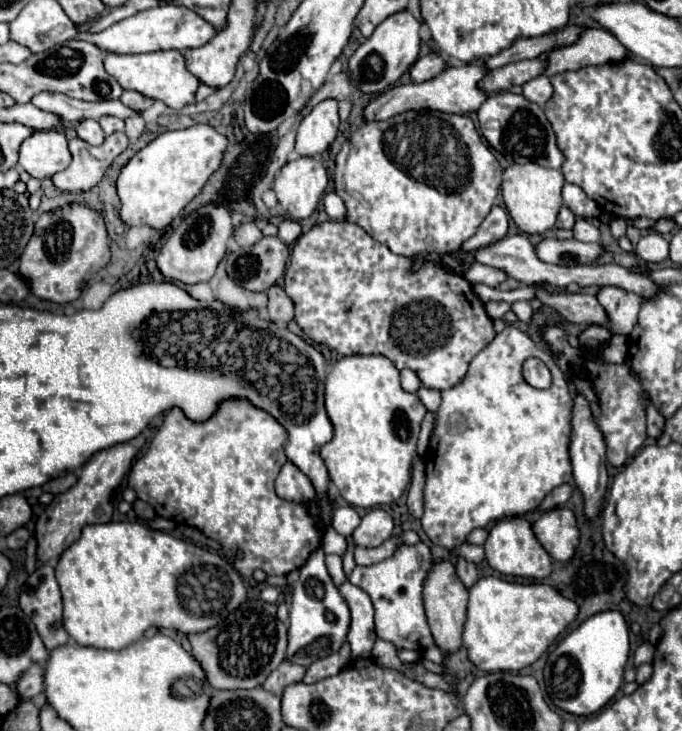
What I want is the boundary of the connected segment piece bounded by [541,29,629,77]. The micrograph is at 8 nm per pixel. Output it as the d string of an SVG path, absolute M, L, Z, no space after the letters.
M585 29L585 35L581 35L581 43L565 47L565 51L553 51L553 55L541 55L541 59L549 59L549 71L545 75L553 77L569 69L619 63L627 55L629 51L609 31Z

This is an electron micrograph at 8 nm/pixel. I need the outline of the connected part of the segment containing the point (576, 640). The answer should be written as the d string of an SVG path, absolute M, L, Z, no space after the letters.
M601 611L593 617L585 619L575 631L571 631L559 645L549 653L545 663L545 687L549 697L553 699L555 707L569 711L573 715L591 715L597 713L607 701L617 693L623 683L623 669L629 657L629 627L621 615L621 611Z

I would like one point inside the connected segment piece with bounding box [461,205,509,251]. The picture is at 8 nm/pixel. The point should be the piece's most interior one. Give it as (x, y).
(494, 228)

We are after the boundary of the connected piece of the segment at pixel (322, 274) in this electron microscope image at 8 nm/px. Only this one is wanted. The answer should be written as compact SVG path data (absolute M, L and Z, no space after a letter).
M325 221L297 239L291 265L285 271L285 293L295 305L297 325L311 341L327 345L339 355L385 355L397 369L415 371L423 387L443 391L457 385L465 377L471 359L493 341L493 321L461 275L441 263L429 263L417 273L411 273L409 267L409 257L391 253L359 225Z

